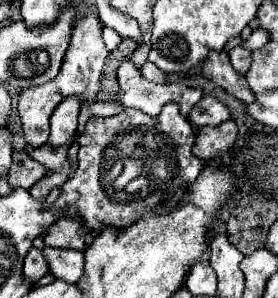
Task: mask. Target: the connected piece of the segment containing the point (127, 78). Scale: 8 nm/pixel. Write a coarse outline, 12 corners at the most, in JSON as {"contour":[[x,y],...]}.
{"contour":[[127,57],[115,101],[151,117],[175,101],[181,115],[203,97],[181,83],[151,83]]}

